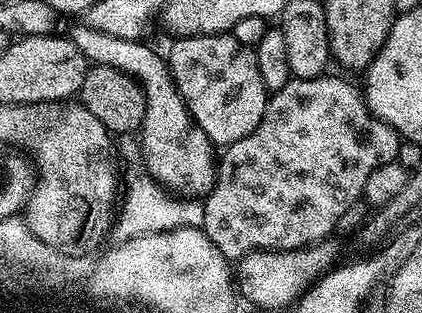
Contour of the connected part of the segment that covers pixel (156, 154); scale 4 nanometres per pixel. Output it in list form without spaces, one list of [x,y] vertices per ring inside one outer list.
[[[79,24],[72,32],[69,32],[72,49],[84,60],[92,65],[104,64],[110,68],[116,68],[131,76],[139,83],[143,90],[145,100],[145,116],[143,127],[138,133],[137,139],[143,147],[143,164],[146,175],[150,176],[160,188],[166,190],[168,186],[175,186],[183,182],[183,164],[191,164],[191,160],[185,160],[185,152],[191,150],[191,154],[197,152],[197,144],[201,138],[201,126],[189,114],[181,94],[171,77],[171,70],[167,66],[166,59],[159,56],[143,44],[142,39],[122,40],[113,38],[106,30],[98,32],[87,24]]]

